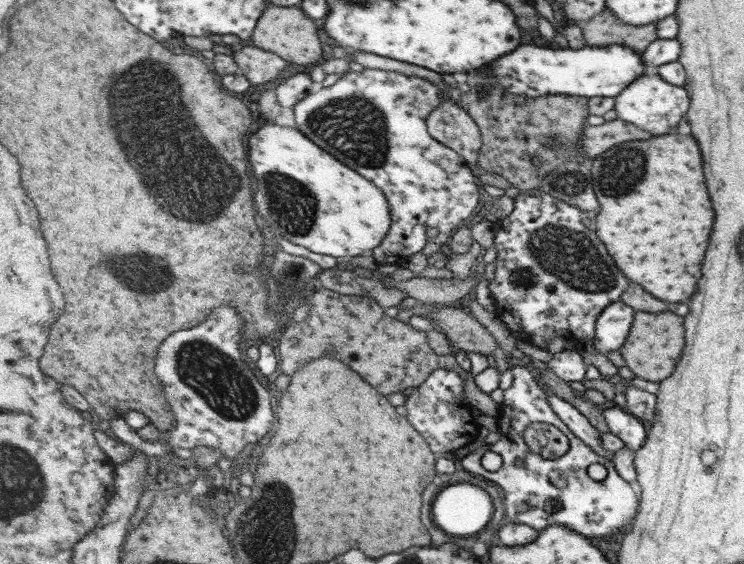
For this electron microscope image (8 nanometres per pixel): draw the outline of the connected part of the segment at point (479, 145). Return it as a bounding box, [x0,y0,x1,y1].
[428,101,485,170]

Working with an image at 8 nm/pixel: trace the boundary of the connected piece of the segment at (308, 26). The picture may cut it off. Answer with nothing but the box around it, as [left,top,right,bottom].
[253,5,324,66]

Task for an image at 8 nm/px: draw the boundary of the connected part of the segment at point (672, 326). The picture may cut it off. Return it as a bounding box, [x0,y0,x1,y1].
[619,312,684,382]

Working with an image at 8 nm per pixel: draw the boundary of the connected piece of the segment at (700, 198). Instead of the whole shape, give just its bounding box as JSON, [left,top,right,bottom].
[589,134,714,300]

